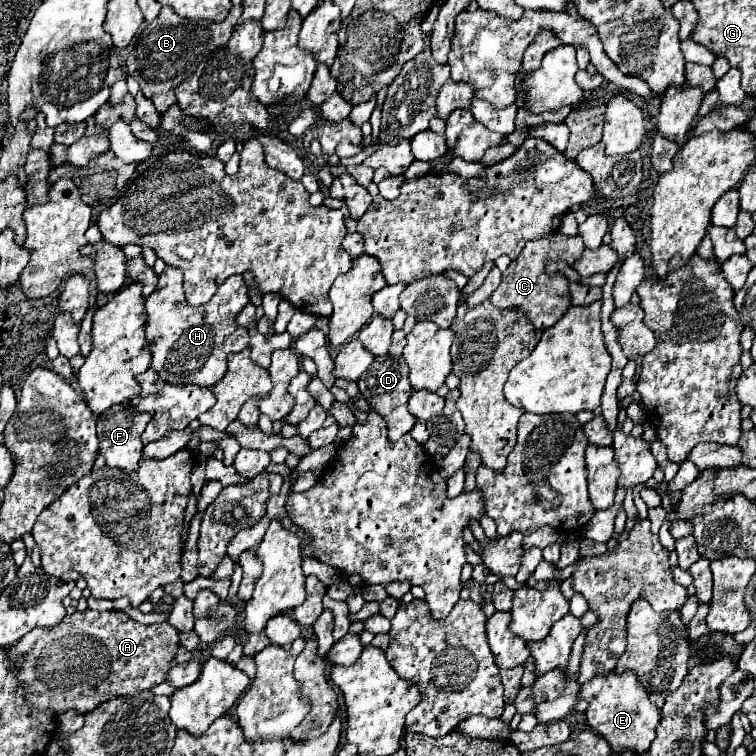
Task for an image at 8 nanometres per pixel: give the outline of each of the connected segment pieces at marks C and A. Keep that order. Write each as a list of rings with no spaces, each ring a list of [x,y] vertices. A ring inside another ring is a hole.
[[[553,232],[551,236],[527,242],[521,256],[515,258],[509,268],[503,272],[501,286],[493,292],[491,300],[499,308],[519,308],[525,310],[529,320],[535,324],[535,328],[545,330],[551,324],[555,324],[571,306],[569,294],[569,280],[560,273],[547,274],[545,264],[551,260],[565,260],[569,266],[575,264],[575,260],[581,258],[585,250],[581,236],[563,236],[559,232]]]
[[[75,612],[61,620],[55,628],[35,628],[19,644],[9,648],[9,660],[17,664],[17,678],[23,682],[27,692],[27,702],[35,704],[39,710],[53,710],[55,716],[77,710],[81,714],[91,712],[99,704],[115,696],[135,696],[143,690],[165,682],[171,662],[179,648],[179,632],[171,624],[139,624],[131,620],[125,612]]]

